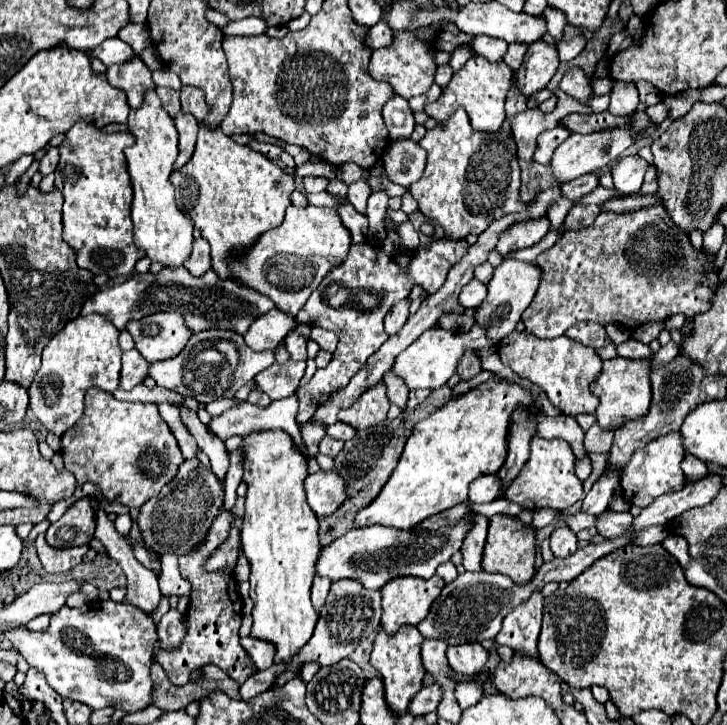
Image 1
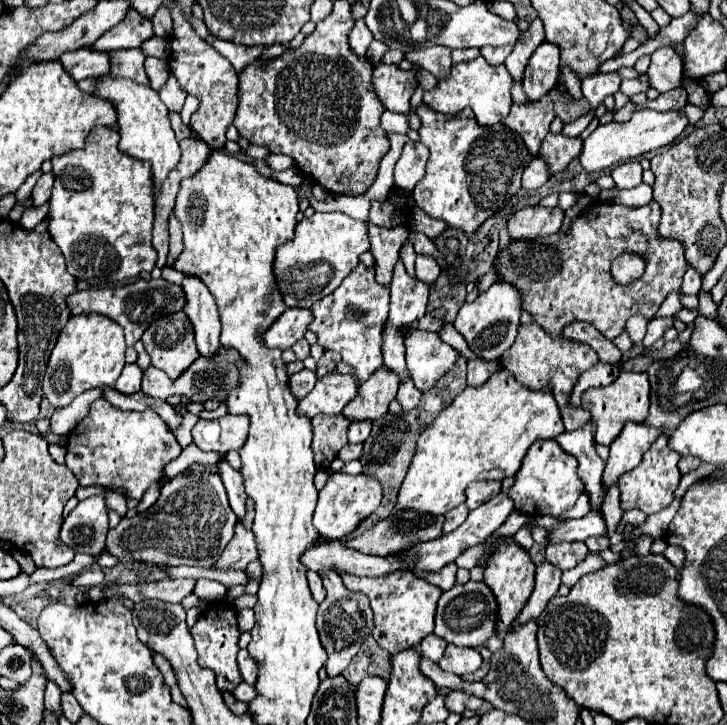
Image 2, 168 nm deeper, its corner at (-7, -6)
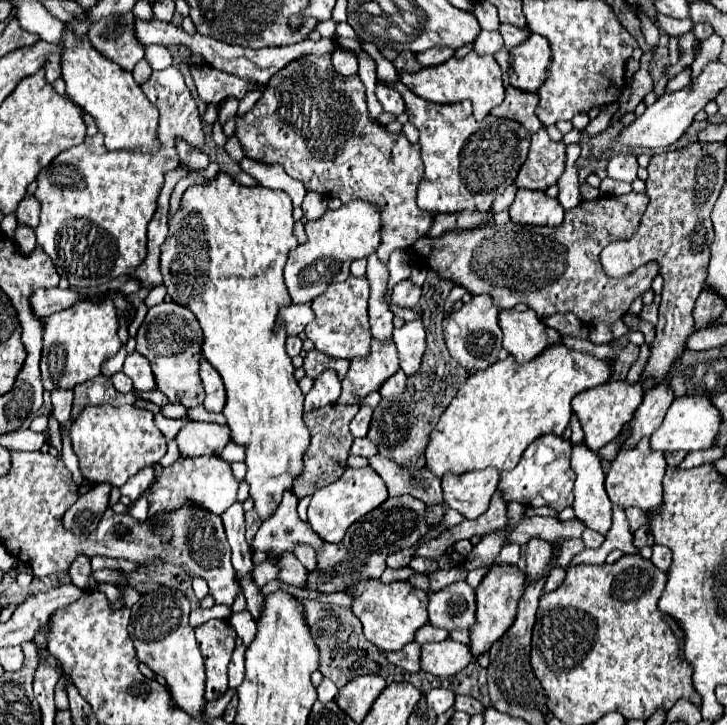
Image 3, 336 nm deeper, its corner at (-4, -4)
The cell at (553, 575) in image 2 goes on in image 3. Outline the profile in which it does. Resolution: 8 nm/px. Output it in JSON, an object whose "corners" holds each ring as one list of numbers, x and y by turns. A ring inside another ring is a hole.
{"corners":[[531,538,525,546,525,558,527,558,527,576,539,578,539,574,543,574,547,562,551,560,551,544,541,538]]}

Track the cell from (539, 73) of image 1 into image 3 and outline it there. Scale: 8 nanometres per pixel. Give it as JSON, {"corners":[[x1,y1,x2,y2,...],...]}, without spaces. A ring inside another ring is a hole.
{"corners":[[531,34,525,42,511,48,509,56,509,84,519,90,535,92,547,76,547,62,551,58,551,48,547,46,547,40,539,34]]}

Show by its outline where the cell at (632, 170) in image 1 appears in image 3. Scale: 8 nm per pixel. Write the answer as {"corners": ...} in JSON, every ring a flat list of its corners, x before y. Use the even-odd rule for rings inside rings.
{"corners":[[615,154,607,164,607,174,613,180,633,182,637,178,637,156,635,154]]}

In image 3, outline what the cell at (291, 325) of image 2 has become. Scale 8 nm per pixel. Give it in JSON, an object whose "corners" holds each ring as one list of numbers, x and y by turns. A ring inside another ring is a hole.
{"corners":[[311,302,307,304,289,304,285,308,281,308,279,312,281,320,287,326,287,334,299,334,305,330,305,326,313,320,313,310,311,310]]}

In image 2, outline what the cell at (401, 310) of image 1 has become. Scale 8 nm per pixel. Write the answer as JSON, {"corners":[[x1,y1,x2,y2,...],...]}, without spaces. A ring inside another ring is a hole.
{"corners":[[402,260,396,262,390,284,390,324,396,328,408,326,426,314,428,284,410,278]]}

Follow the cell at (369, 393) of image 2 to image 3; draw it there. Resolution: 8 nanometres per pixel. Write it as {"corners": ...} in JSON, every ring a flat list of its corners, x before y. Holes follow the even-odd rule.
{"corners":[[373,340,371,342,371,352,361,358,353,358,351,360,351,366,349,366,349,372,347,372,347,378,343,380,343,390,341,390,341,396,337,400,337,404,352,405,361,404,361,400,373,392,373,390,379,390,379,386,399,370,399,358,397,358,397,350,395,350,395,344,393,342,379,342,379,340]]}

